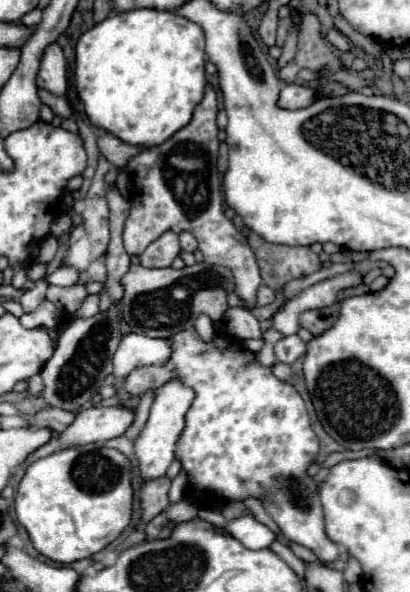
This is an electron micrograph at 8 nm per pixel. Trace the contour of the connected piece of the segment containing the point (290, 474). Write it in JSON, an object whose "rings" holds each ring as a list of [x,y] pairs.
{"rings":[[[180,331],[170,337],[170,341],[174,345],[170,361],[164,367],[142,367],[132,371],[126,379],[126,389],[130,395],[144,395],[146,389],[158,389],[174,377],[194,387],[196,399],[186,413],[186,427],[176,449],[176,457],[182,461],[182,471],[190,475],[190,485],[194,489],[206,489],[210,499],[242,501],[246,497],[258,497],[286,539],[308,547],[324,563],[336,561],[340,555],[338,545],[324,533],[318,487],[306,473],[318,453],[318,439],[310,427],[306,405],[298,391],[274,377],[270,367],[262,367],[256,361],[256,353],[248,349],[218,351],[214,341],[204,343],[196,331]]]}

